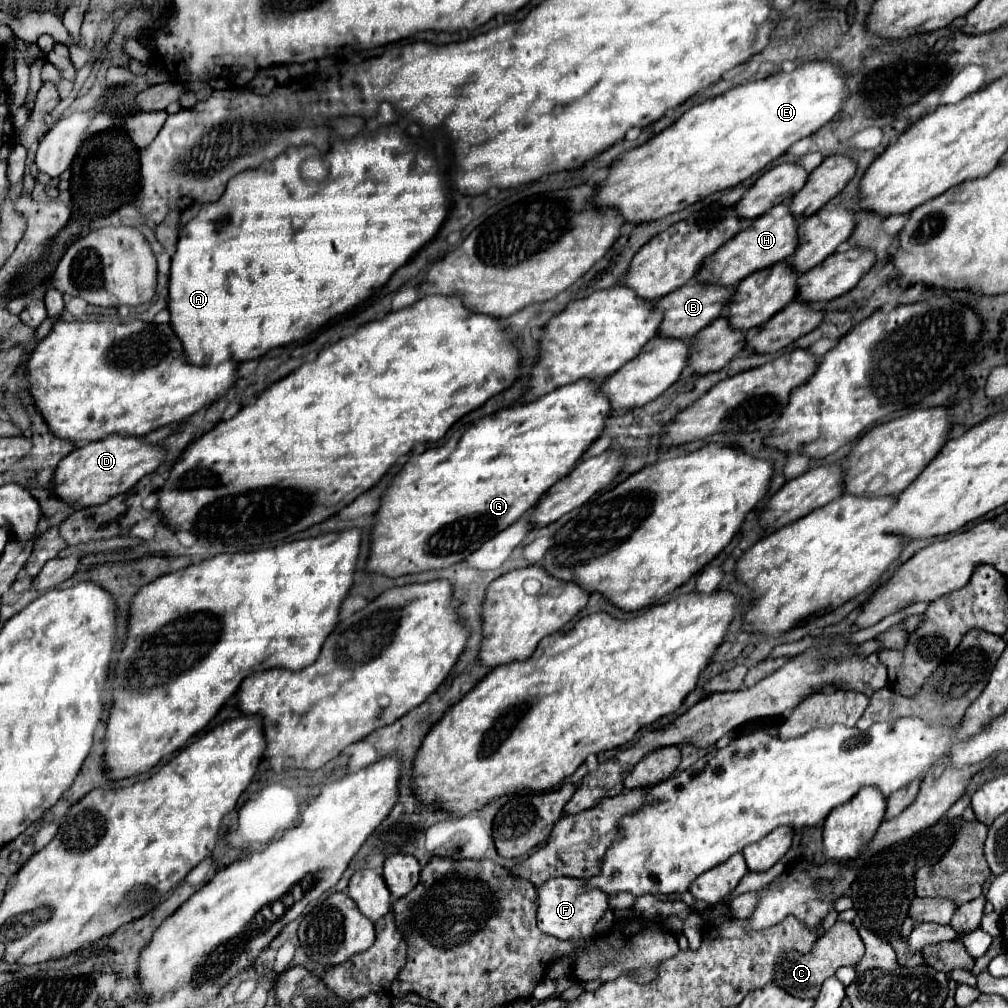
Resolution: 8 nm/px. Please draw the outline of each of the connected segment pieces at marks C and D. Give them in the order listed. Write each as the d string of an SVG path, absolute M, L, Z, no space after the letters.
M836 921L822 937L816 939L810 953L788 951L774 965L774 983L798 999L816 999L822 983L844 965L856 965L864 955L864 943L852 923Z
M106 437L74 449L54 471L54 495L74 507L96 507L108 499L126 493L144 475L158 469L164 449L160 445L140 443L138 437Z

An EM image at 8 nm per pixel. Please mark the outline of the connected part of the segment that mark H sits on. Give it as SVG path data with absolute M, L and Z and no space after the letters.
M780 203L760 215L758 219L746 223L744 231L738 231L726 245L722 245L714 255L702 263L702 269L698 271L698 281L708 283L708 285L718 285L718 287L734 287L740 283L740 279L748 277L754 271L766 269L772 263L788 259L798 245L798 221L790 215L788 205Z

